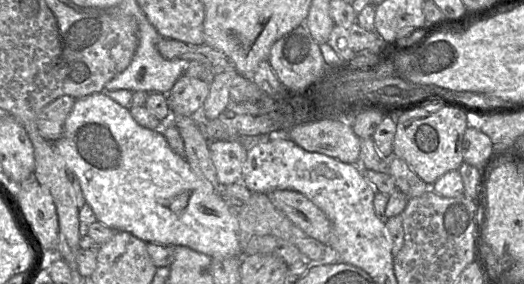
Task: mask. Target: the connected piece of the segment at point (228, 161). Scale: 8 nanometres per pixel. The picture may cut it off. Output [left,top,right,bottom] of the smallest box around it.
[209,141,247,186]

